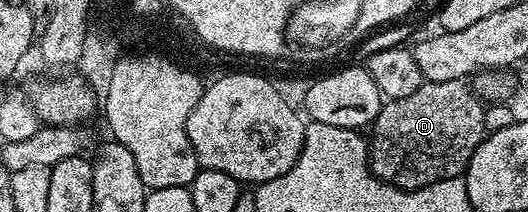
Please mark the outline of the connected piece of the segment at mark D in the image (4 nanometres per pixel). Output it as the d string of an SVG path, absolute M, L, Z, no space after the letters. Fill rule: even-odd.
M429 80L414 94L409 94L409 98L387 100L369 128L369 159L372 172L386 184L391 184L394 188L404 188L407 192L433 186L433 182L460 179L466 173L469 158L473 158L473 150L477 150L489 128L483 108L484 101L475 95L474 87L467 80Z

